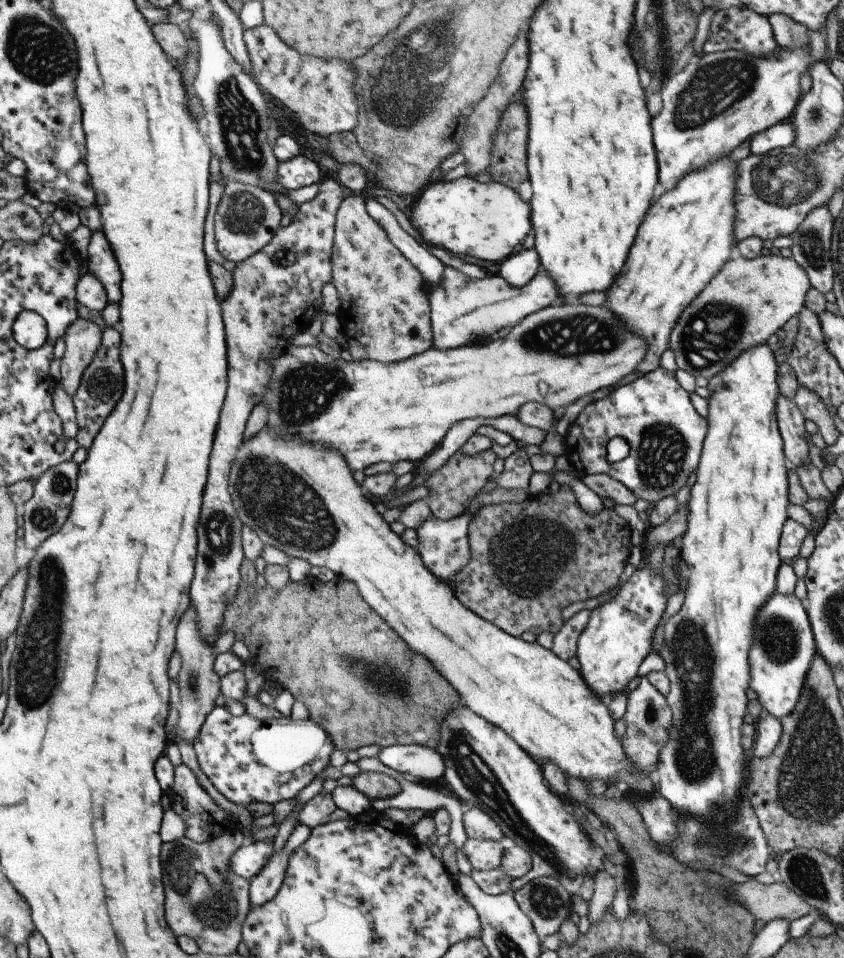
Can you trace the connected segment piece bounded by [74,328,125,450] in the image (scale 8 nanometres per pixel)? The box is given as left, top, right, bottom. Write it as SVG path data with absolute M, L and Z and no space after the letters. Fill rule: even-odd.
M105 330L103 334L103 348L97 352L97 356L82 379L81 387L75 394L74 402L79 422L79 432L76 440L80 448L91 448L97 434L101 432L103 424L119 404L119 400L125 394L125 368L121 364L121 334L117 330Z

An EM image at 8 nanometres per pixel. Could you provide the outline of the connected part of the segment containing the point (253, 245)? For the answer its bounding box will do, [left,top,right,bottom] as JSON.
[215,181,279,266]

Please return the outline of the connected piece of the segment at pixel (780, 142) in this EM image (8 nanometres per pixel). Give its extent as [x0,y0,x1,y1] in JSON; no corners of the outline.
[749,120,795,155]

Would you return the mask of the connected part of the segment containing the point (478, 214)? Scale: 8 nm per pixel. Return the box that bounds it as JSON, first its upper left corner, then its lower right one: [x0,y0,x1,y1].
[409,177,529,263]

